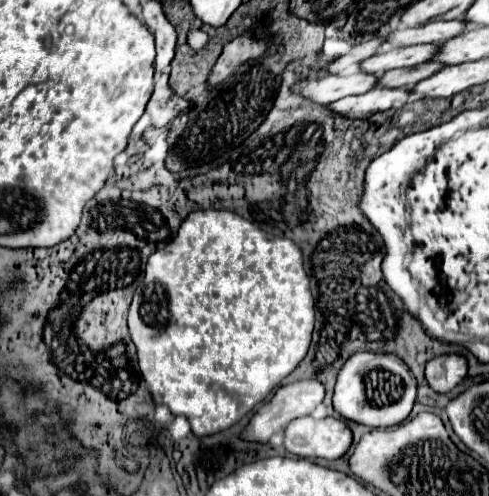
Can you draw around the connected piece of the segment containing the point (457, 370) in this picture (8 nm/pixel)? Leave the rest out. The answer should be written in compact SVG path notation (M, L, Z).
M460 355L436 357L426 365L426 381L436 393L450 393L466 377L466 359Z

